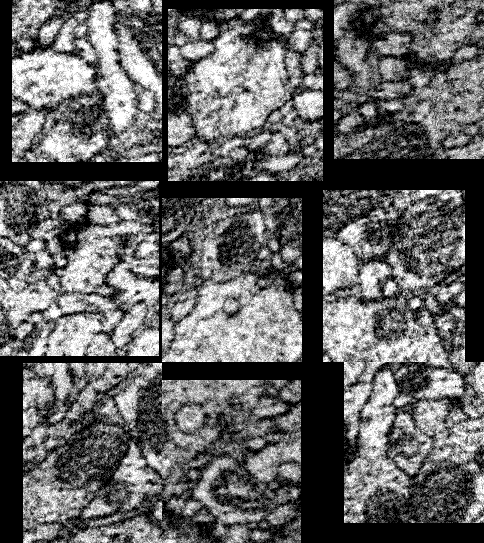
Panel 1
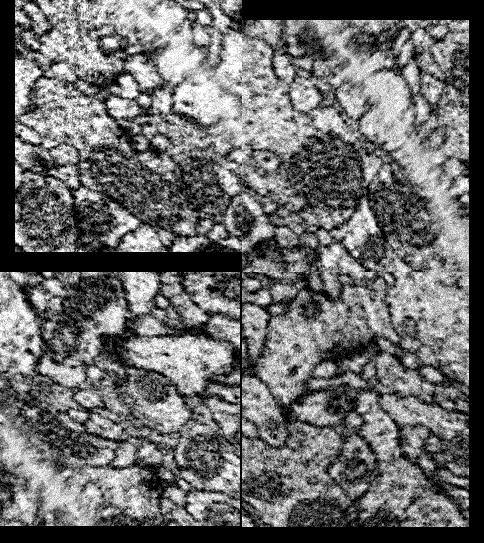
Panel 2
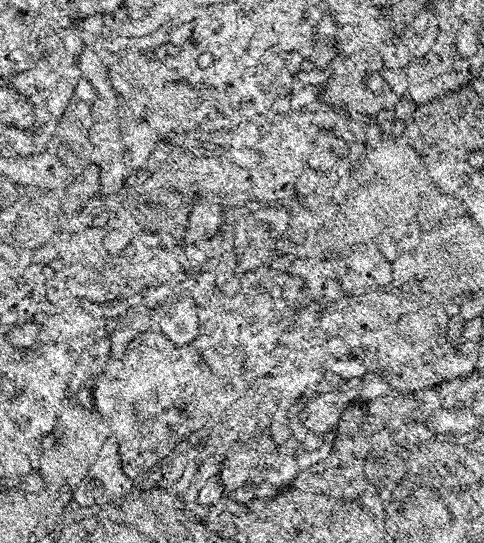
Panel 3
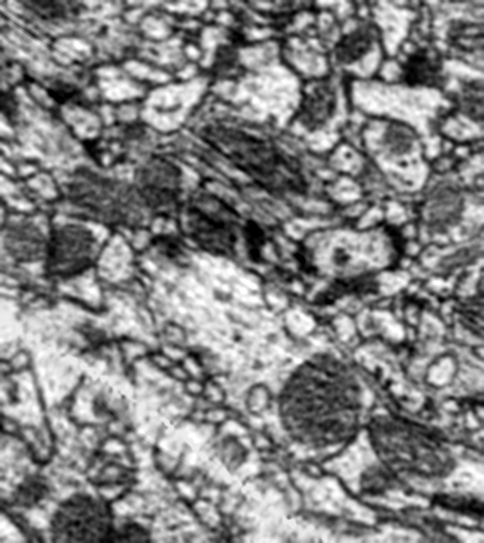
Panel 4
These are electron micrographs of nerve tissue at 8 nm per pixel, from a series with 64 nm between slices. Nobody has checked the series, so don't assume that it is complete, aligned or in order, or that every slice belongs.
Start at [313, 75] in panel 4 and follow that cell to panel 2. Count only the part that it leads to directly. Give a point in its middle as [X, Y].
[46, 305]

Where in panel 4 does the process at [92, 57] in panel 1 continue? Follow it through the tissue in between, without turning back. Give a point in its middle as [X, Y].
[390, 72]

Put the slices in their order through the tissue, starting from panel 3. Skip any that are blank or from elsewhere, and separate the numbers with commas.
3, 1, 2, 4

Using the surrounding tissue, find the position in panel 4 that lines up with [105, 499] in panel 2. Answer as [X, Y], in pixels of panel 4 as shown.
[352, 260]

